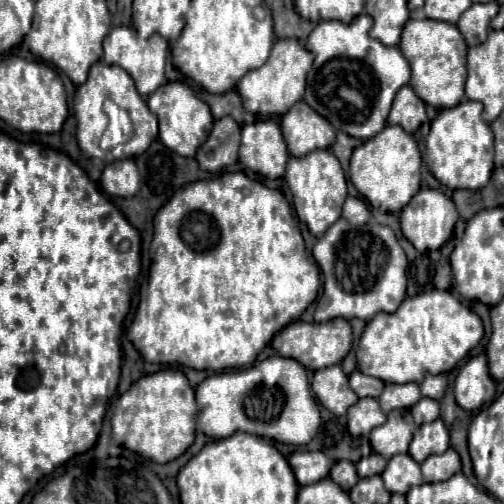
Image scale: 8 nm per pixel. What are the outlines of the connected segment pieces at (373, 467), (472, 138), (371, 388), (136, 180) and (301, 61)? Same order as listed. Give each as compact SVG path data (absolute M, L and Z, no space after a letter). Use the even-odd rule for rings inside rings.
M371 454L367 458L361 458L357 462L357 472L359 472L359 478L367 478L367 476L375 476L375 474L381 474L383 468L387 466L387 460L379 454Z
M465 100L453 108L445 108L431 122L431 132L427 136L425 164L431 174L447 188L459 190L479 190L487 186L493 172L493 132L491 126L481 118L483 104Z
M355 370L351 376L349 376L349 384L353 388L353 392L359 396L359 398L379 398L383 388L385 388L385 382L379 380L379 378L373 378L373 376L365 376L361 374L359 370Z
M131 158L115 160L105 166L101 176L101 188L109 196L135 196L141 187L139 170Z
M289 38L277 40L267 62L257 70L249 70L237 84L237 92L243 100L245 110L259 114L259 116L271 116L271 114L283 116L283 112L287 112L295 102L303 98L307 72L311 70L313 58L315 56L297 40L289 40Z

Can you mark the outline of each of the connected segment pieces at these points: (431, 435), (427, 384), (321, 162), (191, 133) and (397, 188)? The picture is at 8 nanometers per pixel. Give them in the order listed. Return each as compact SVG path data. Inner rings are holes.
M435 420L431 424L421 424L411 440L409 454L415 462L423 462L431 454L443 454L449 448L449 432L443 420Z
M439 374L439 376L427 376L421 382L421 394L423 396L431 396L433 400L441 400L447 388L447 374Z
M315 150L303 158L291 156L287 162L285 182L293 192L293 206L301 222L305 222L315 238L323 236L323 232L335 224L341 216L343 202L347 198L347 180L343 168L331 150Z
M167 82L159 86L147 100L149 110L159 120L159 140L175 154L193 158L203 140L207 140L211 128L213 128L213 116L205 102L201 102L189 86L183 82Z
M385 126L383 132L353 150L349 176L353 186L369 204L381 212L401 212L421 184L421 152L411 134L399 126Z

